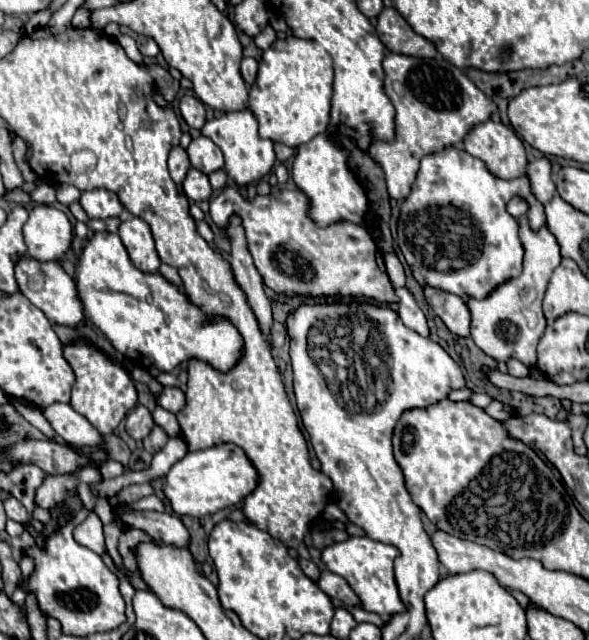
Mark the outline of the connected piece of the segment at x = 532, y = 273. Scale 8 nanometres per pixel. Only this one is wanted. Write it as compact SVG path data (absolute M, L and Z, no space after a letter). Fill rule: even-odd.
M512 201L508 205L508 211L520 219L520 241L524 245L524 269L522 275L516 279L510 279L502 283L502 287L496 287L486 299L470 299L468 307L472 311L472 325L470 325L470 337L474 343L492 359L496 361L508 361L510 357L522 361L526 367L536 365L536 345L538 339L544 335L546 319L542 313L542 297L546 291L546 285L550 281L552 271L560 265L560 249L554 239L554 235L542 227L538 233L530 231L524 219L524 205L520 201Z

